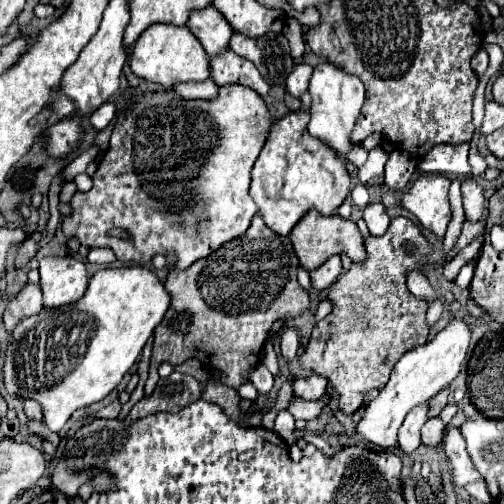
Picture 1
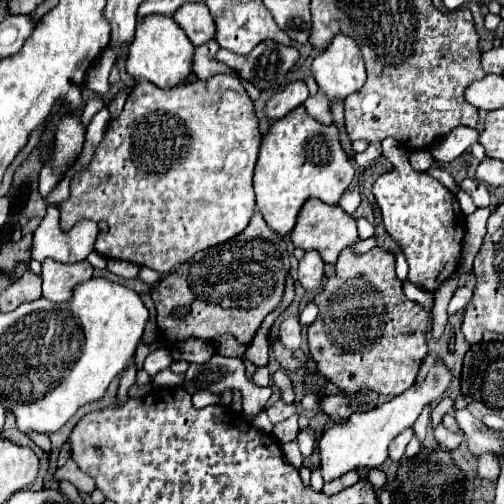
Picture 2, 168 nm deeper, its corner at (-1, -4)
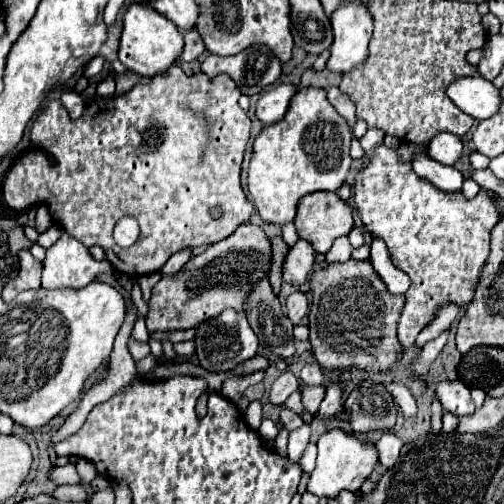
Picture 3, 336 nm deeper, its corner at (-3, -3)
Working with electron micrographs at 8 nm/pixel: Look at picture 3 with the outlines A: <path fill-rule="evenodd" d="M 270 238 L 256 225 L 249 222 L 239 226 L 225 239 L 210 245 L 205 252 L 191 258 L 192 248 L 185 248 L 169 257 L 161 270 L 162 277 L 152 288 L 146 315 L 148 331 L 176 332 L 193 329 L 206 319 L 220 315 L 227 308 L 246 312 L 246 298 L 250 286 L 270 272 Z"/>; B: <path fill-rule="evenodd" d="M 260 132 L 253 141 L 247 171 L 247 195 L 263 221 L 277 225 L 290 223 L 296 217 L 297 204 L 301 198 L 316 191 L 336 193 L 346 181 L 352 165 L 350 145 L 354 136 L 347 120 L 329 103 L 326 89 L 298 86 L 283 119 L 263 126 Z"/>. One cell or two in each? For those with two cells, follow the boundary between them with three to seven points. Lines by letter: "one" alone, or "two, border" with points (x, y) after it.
A: two, border (191, 259), (173, 274), (162, 275)
B: one

